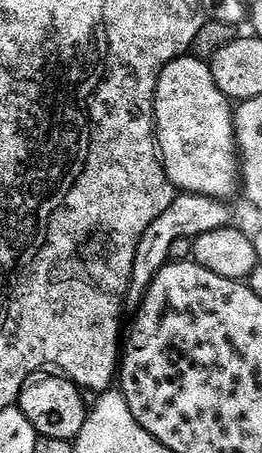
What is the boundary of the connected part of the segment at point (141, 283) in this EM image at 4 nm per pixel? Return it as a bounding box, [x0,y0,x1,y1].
[126,193,233,308]

